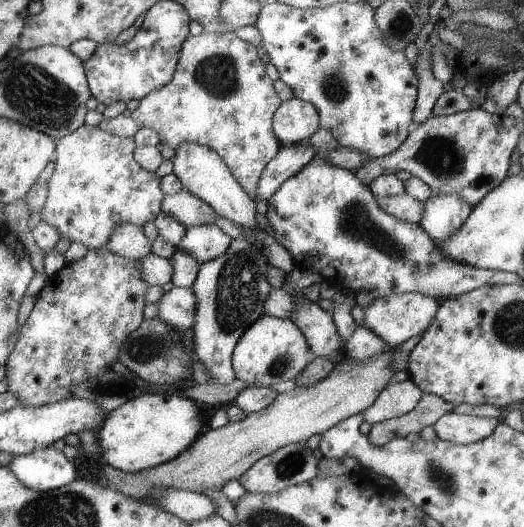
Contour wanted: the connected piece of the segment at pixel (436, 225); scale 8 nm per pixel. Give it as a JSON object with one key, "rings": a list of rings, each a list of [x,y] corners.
{"rings":[[[455,192],[432,195],[422,205],[424,209],[418,225],[433,241],[449,238],[471,212],[469,204]]]}

